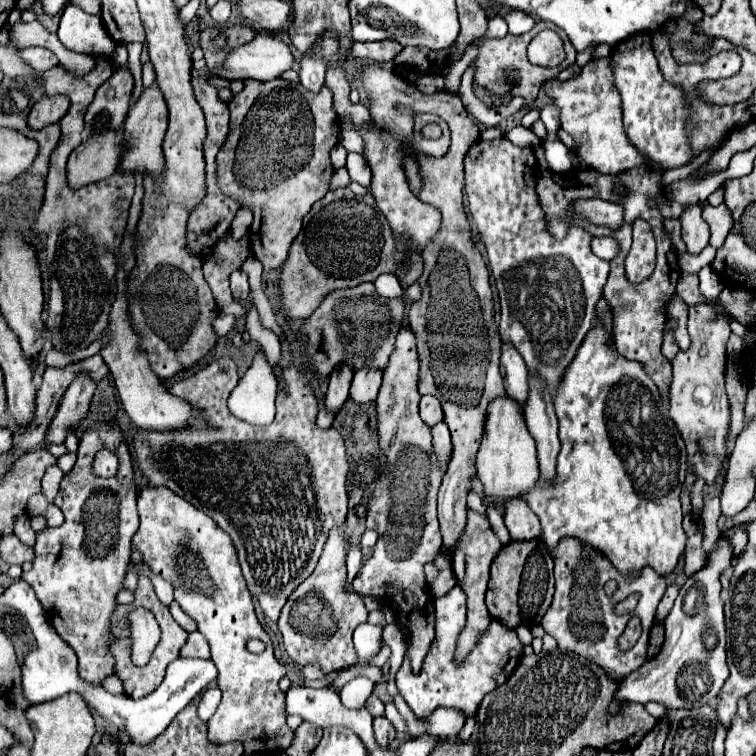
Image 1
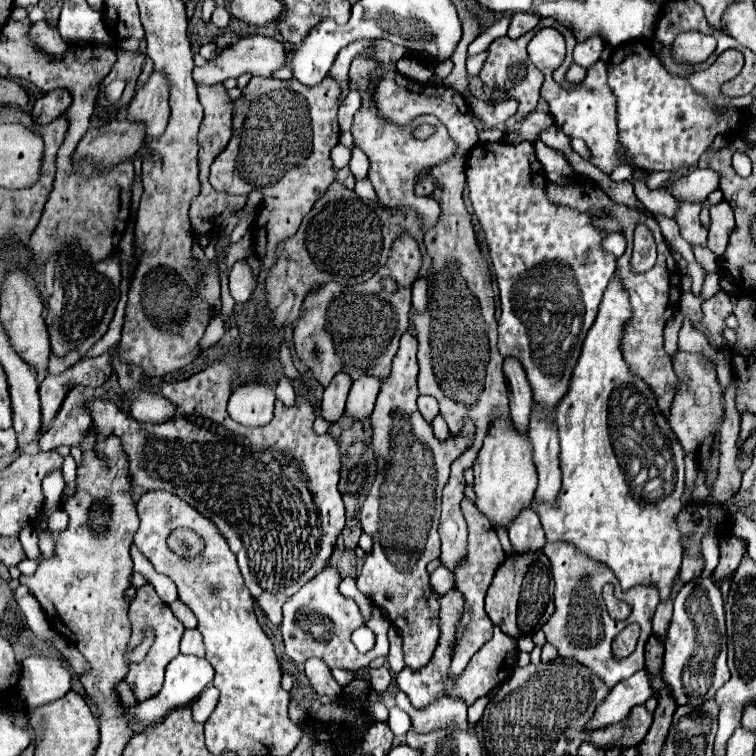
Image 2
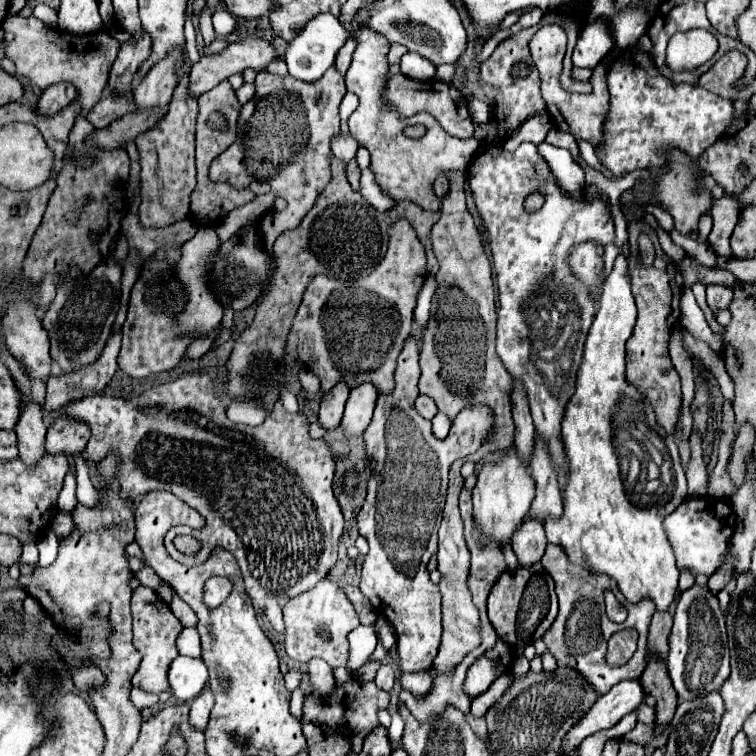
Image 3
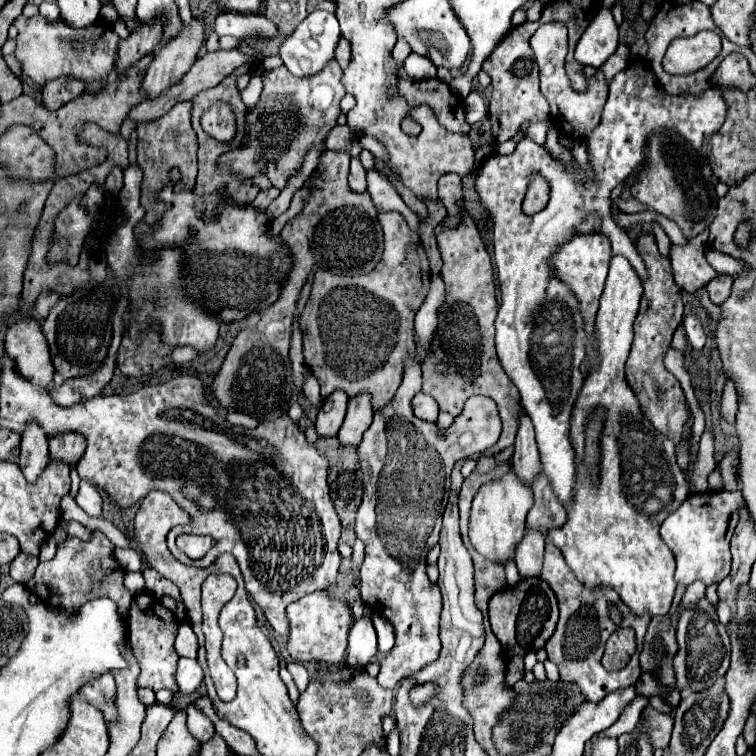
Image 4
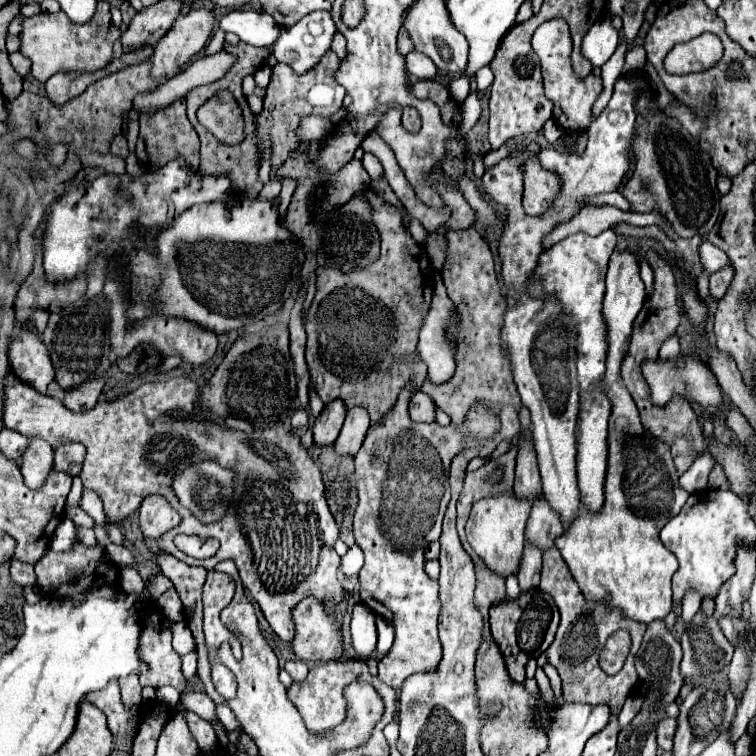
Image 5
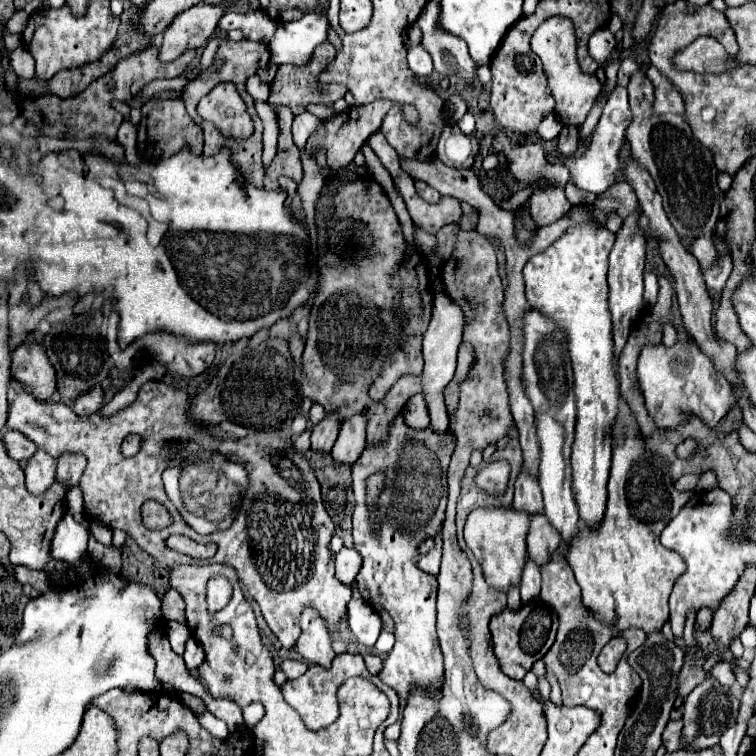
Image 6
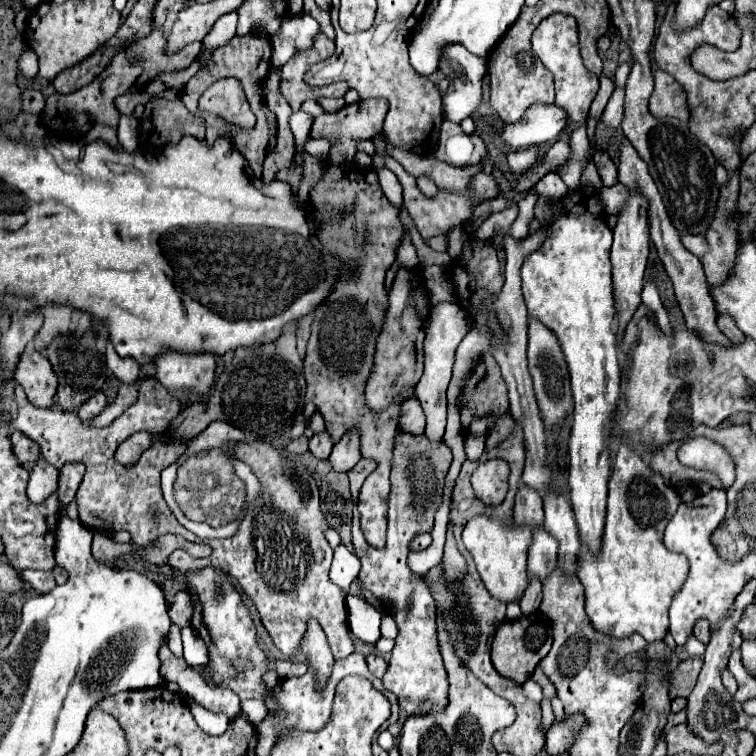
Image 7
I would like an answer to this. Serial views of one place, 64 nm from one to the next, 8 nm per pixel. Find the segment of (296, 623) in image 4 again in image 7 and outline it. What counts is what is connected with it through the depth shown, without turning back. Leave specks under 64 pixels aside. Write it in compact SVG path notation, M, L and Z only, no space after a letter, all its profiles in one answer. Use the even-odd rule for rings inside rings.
M314 618L308 622L308 630L302 638L302 648L300 650L306 656L310 668L316 672L316 684L320 688L324 688L324 684L328 682L328 678L332 674L334 656L330 652L324 630L320 628L320 624Z

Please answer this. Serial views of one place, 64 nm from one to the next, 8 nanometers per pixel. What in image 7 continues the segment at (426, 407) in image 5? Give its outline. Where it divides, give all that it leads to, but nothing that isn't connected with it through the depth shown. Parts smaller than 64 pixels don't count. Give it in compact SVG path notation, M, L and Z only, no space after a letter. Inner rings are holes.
M416 398L406 400L406 402L400 406L398 430L408 432L408 434L412 434L412 436L420 436L420 434L424 434L424 426L426 426L426 420L424 420L424 412L422 412L422 408L420 408L420 402L418 402Z

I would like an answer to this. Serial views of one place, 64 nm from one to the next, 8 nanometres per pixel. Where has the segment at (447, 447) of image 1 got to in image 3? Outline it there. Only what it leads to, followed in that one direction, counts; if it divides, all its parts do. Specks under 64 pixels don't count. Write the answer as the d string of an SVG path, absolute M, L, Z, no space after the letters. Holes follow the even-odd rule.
M438 414L434 420L432 420L432 426L434 426L434 434L436 436L446 436L448 430L450 430L450 420L444 416L444 414Z

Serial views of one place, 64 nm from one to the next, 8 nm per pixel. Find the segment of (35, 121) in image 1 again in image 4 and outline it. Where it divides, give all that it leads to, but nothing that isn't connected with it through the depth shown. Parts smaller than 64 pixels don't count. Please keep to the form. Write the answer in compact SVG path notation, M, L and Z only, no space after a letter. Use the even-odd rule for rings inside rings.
M60 76L56 80L50 80L44 86L42 98L44 98L46 108L58 110L62 104L78 98L84 90L86 90L86 84L82 80L76 80L72 76Z

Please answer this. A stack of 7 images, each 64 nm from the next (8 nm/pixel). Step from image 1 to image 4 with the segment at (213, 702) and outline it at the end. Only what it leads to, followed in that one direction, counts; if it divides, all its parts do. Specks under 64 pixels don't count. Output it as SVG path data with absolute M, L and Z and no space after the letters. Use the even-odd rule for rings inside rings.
M188 706L188 730L198 742L208 742L214 736L214 726L212 722L194 706Z

